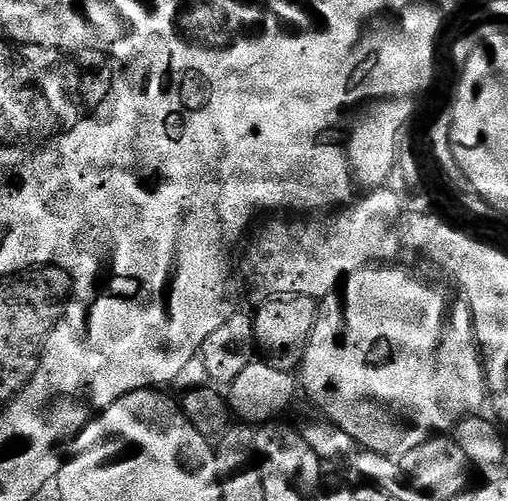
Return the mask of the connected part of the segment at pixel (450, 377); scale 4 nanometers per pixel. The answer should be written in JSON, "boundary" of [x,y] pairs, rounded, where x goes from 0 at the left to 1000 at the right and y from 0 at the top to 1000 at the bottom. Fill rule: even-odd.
{"boundary":[[[726,529],[720,533],[711,533],[709,539],[701,541],[695,549],[687,549],[681,563],[675,567],[673,583],[677,581],[677,591],[667,597],[667,587],[656,585],[646,589],[638,599],[628,607],[624,625],[622,625],[622,647],[614,659],[614,671],[606,683],[606,695],[602,697],[602,713],[598,715],[596,725],[591,727],[587,735],[587,756],[594,766],[594,780],[608,788],[618,802],[630,810],[628,826],[636,834],[644,836],[648,844],[665,848],[665,856],[673,856],[681,866],[693,874],[695,886],[707,888],[715,898],[734,900],[736,904],[752,904],[754,908],[770,908],[774,912],[785,912],[807,904],[807,896],[823,896],[823,888],[831,888],[839,882],[841,876],[864,870],[868,864],[882,864],[896,854],[896,848],[902,840],[909,840],[917,834],[919,828],[935,828],[947,818],[945,810],[955,810],[957,798],[963,794],[961,786],[961,754],[953,749],[953,721],[945,707],[945,689],[937,683],[937,659],[929,647],[929,625],[921,617],[919,605],[911,601],[900,601],[892,609],[886,599],[882,599],[882,589],[874,581],[864,581],[858,573],[848,573],[843,565],[833,565],[819,549],[809,549],[803,541],[793,541],[791,535],[780,533],[787,529]]]}

